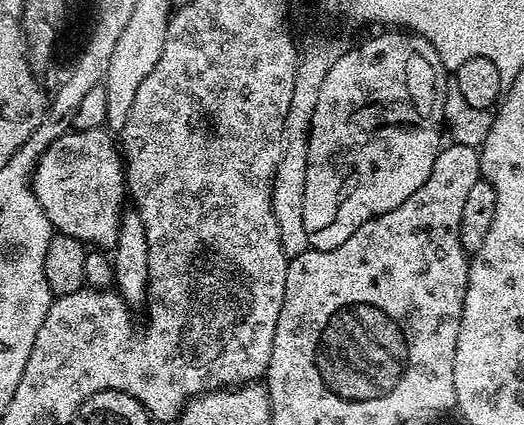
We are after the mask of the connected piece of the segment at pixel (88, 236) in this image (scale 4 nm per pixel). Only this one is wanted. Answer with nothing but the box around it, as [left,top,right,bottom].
[31,129,128,248]

